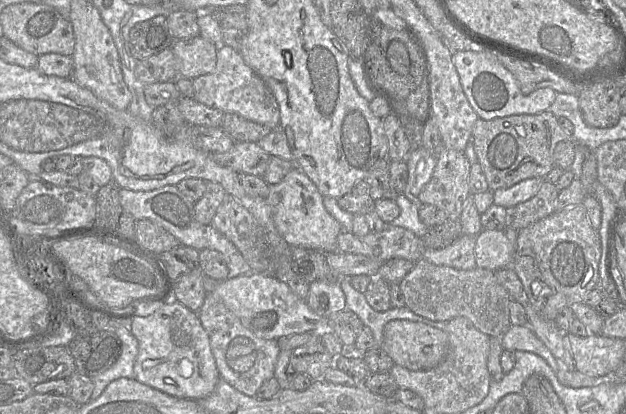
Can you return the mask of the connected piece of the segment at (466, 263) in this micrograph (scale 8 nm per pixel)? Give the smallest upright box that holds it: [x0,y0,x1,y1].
[422,235,477,270]

